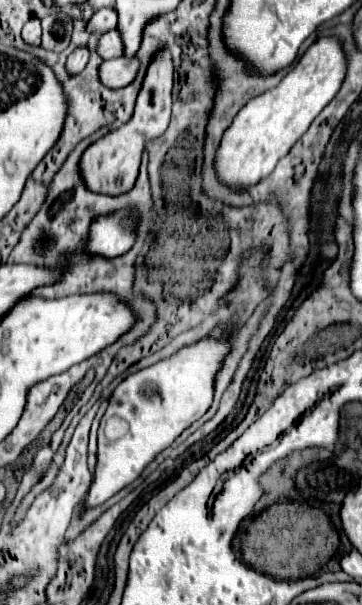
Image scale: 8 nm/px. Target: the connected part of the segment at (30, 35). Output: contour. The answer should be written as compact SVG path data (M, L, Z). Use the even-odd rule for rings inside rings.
M30 19L22 29L22 39L28 45L40 45L40 35L42 35L42 29L40 29L40 21L38 19Z

